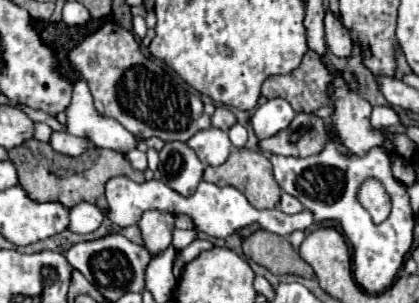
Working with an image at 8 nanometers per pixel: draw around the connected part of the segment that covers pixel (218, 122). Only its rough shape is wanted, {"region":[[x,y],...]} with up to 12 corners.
{"region":[[216,108],[212,126],[228,132],[236,116],[228,108]]}

